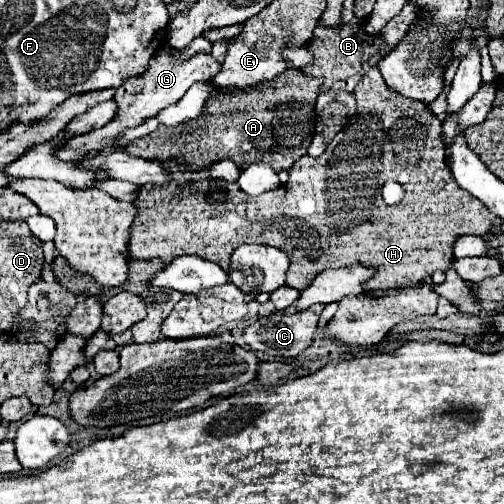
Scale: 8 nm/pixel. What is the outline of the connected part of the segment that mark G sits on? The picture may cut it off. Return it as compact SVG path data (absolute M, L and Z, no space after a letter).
M170 46L160 48L156 54L152 54L146 72L126 78L124 84L116 90L114 100L120 106L120 114L116 114L116 118L112 122L108 122L108 126L104 126L104 128L98 128L94 132L88 132L88 134L68 140L68 146L58 150L58 158L72 160L72 158L80 158L82 154L100 150L100 146L104 146L104 142L110 142L112 138L116 138L116 134L122 134L128 126L136 126L136 124L144 122L146 118L154 116L156 112L160 112L164 106L178 102L194 82L212 80L220 72L220 68L222 68L222 64L210 52L200 52L200 54L194 54L192 58L180 58Z

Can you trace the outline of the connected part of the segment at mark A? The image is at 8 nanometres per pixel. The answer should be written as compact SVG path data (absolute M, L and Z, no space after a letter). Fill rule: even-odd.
M290 68L280 78L274 78L272 82L248 86L248 88L214 88L212 98L208 100L208 106L204 106L204 114L192 122L184 122L180 126L164 126L160 124L154 132L132 140L126 146L128 154L144 156L144 158L156 158L156 160L176 160L186 164L190 170L202 170L218 160L230 158L240 170L244 170L248 164L262 162L268 154L264 152L280 152L282 154L282 168L292 166L300 156L306 154L306 148L310 146L312 134L314 134L314 104L318 96L318 84L316 80L308 80L302 70Z

